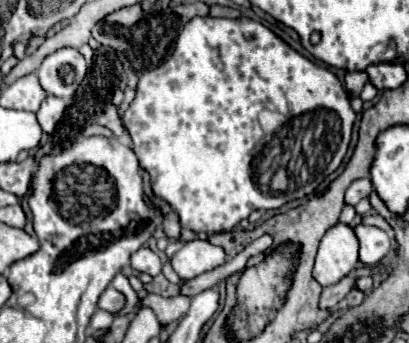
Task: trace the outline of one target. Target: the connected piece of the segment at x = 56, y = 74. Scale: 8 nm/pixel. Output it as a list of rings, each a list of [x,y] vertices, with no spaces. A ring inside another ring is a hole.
[[[60,48],[44,58],[38,78],[48,94],[64,98],[74,96],[86,76],[86,70],[88,64],[76,48]]]

